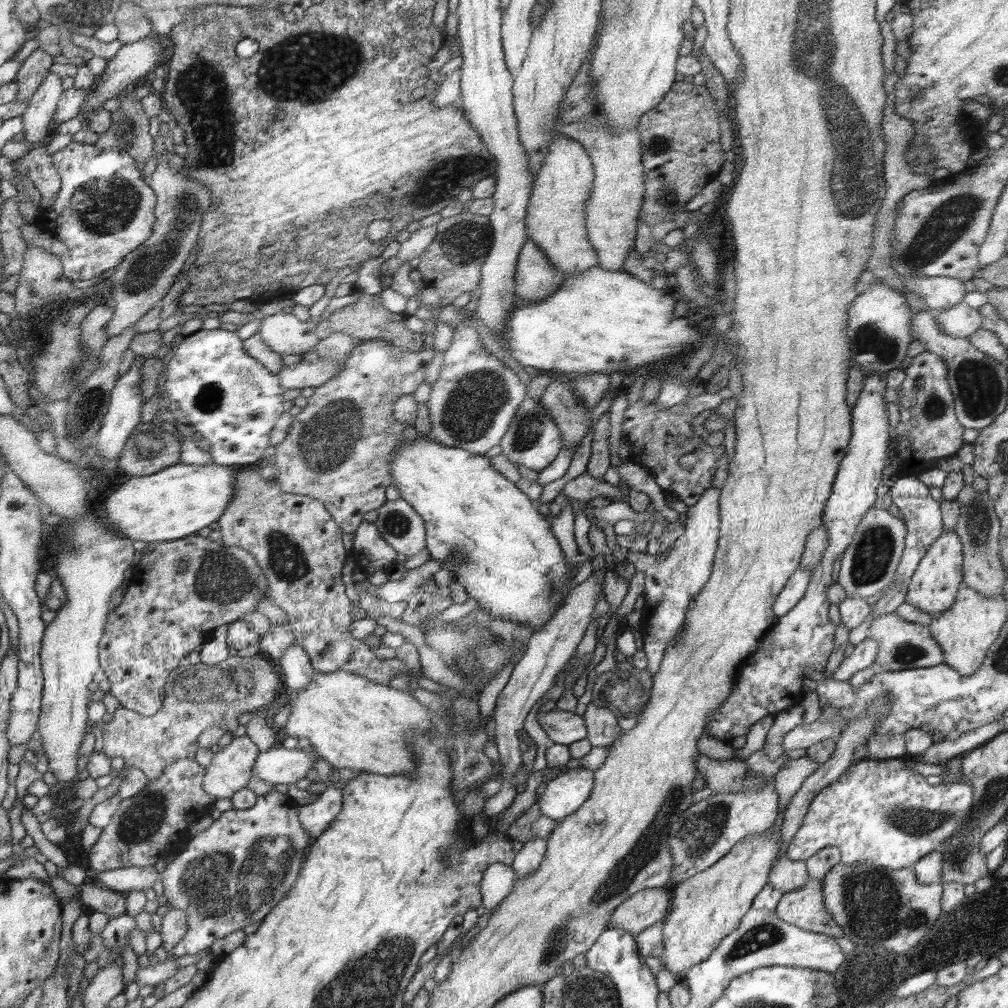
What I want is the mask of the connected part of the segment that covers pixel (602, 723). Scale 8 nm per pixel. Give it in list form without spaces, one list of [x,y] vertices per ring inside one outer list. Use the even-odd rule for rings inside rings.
[[[588,704],[582,719],[588,729],[588,742],[595,747],[607,747],[617,741],[623,734],[618,725],[617,716],[608,708],[602,708],[596,704]]]

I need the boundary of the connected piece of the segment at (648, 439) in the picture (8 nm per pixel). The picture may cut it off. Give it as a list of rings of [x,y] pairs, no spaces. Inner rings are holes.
[[[705,389],[698,397],[668,408],[657,408],[654,401],[644,403],[640,398],[625,411],[622,437],[626,437],[625,440],[628,440],[631,446],[630,459],[646,467],[665,493],[676,494],[679,500],[683,500],[688,506],[697,504],[710,487],[719,465],[719,458],[724,453],[722,445],[712,447],[704,443],[703,438],[693,434],[690,421],[703,410],[715,409],[723,400],[718,393],[707,393]],[[685,453],[700,454],[698,458],[706,464],[682,467],[682,455]]]

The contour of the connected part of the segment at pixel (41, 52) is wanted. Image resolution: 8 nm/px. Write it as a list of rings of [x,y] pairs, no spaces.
[[[36,49],[32,51],[29,57],[19,65],[16,82],[18,83],[18,102],[28,101],[31,96],[38,90],[42,81],[49,75],[49,68],[54,64],[51,54],[44,49]]]

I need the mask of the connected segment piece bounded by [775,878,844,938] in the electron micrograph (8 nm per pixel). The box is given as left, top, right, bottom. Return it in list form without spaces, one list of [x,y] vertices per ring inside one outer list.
[[[810,878],[802,887],[783,893],[775,913],[780,920],[816,934],[844,937],[824,903],[823,878]]]

